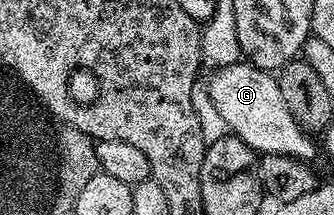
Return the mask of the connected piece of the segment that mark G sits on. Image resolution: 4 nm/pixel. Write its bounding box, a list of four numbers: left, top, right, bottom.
[206,60,316,160]

